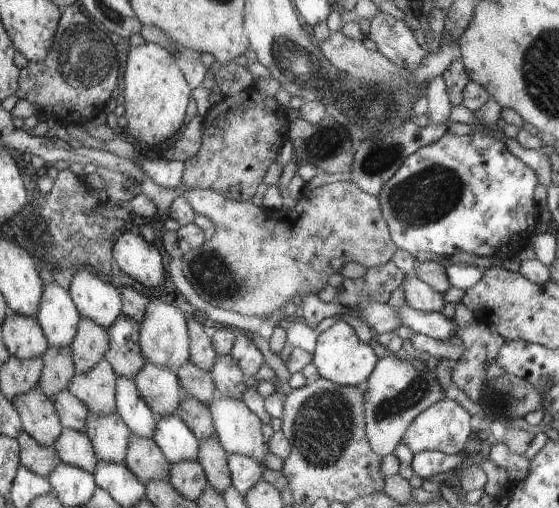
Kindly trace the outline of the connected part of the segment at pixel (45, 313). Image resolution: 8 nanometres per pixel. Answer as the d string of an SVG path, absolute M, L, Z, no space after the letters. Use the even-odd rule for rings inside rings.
M55 281L45 285L45 295L41 297L36 320L40 322L50 346L71 347L79 331L80 310L70 294Z

